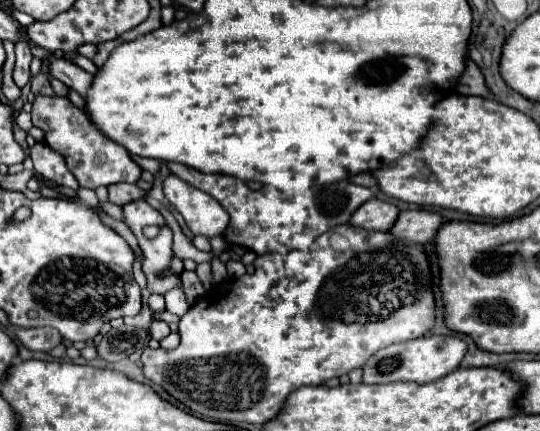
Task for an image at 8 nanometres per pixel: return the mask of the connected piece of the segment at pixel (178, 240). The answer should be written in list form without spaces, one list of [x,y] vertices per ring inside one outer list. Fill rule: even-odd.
[[[161,205],[159,211],[163,213],[167,225],[169,225],[171,231],[173,231],[173,251],[175,251],[175,255],[177,255],[179,259],[193,259],[195,263],[203,263],[203,261],[211,261],[211,259],[213,259],[213,253],[203,253],[203,251],[195,249],[195,245],[185,237],[185,233],[181,231],[181,227],[179,227],[179,223],[177,223],[177,219],[175,219],[171,207]]]

